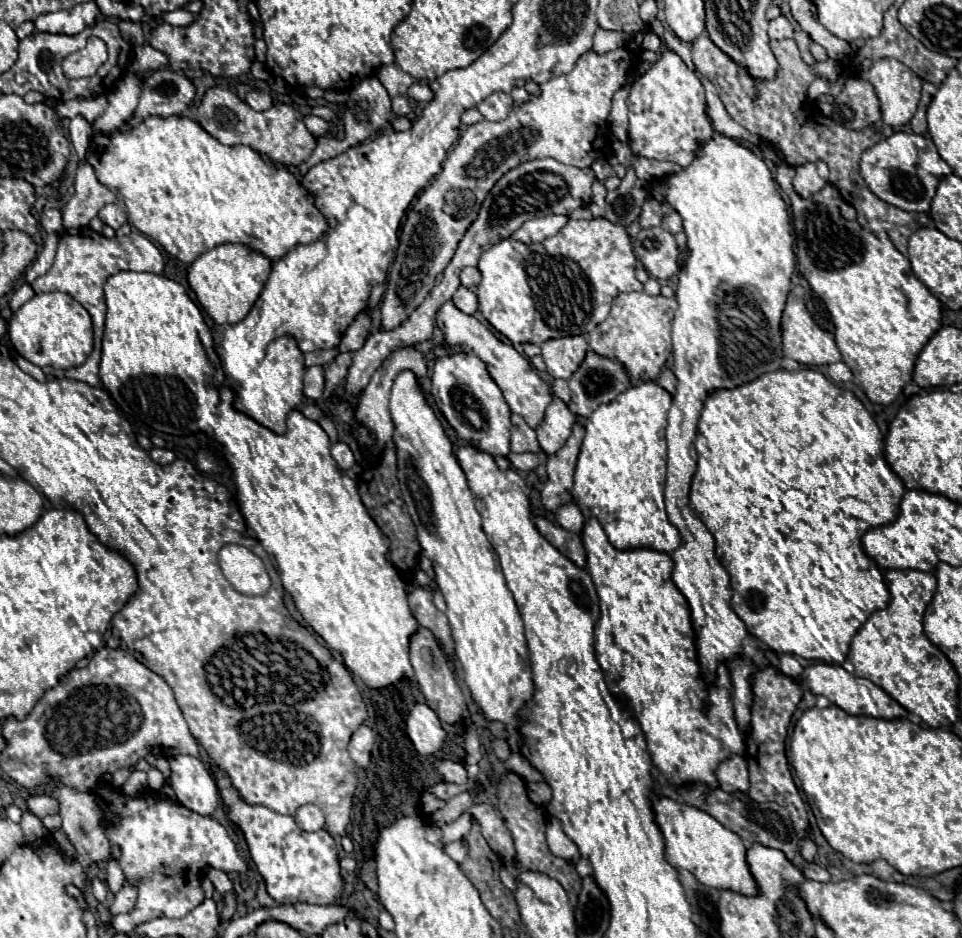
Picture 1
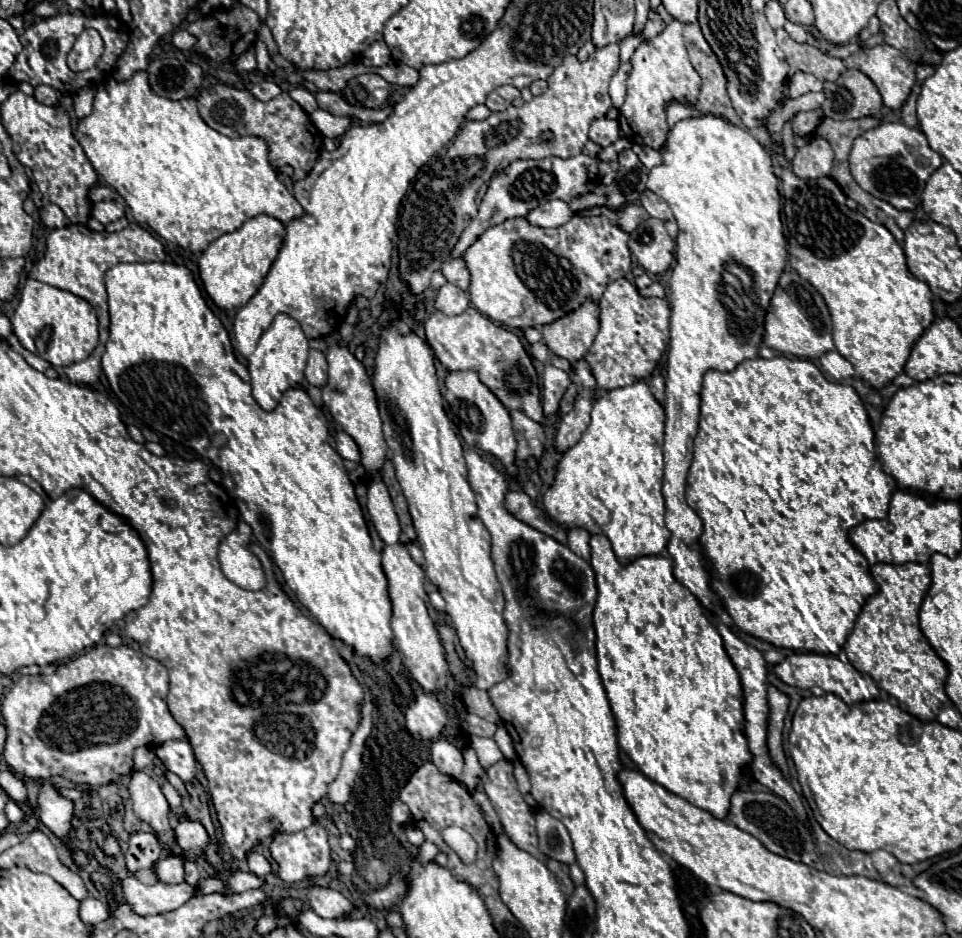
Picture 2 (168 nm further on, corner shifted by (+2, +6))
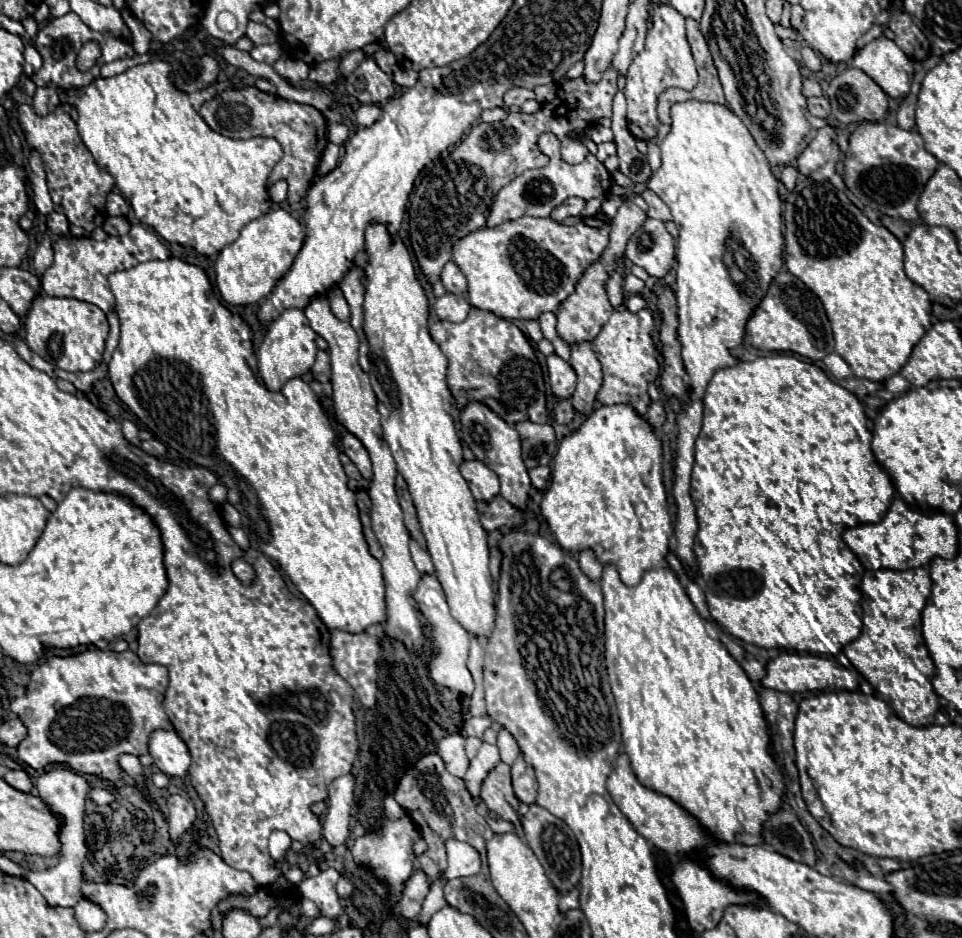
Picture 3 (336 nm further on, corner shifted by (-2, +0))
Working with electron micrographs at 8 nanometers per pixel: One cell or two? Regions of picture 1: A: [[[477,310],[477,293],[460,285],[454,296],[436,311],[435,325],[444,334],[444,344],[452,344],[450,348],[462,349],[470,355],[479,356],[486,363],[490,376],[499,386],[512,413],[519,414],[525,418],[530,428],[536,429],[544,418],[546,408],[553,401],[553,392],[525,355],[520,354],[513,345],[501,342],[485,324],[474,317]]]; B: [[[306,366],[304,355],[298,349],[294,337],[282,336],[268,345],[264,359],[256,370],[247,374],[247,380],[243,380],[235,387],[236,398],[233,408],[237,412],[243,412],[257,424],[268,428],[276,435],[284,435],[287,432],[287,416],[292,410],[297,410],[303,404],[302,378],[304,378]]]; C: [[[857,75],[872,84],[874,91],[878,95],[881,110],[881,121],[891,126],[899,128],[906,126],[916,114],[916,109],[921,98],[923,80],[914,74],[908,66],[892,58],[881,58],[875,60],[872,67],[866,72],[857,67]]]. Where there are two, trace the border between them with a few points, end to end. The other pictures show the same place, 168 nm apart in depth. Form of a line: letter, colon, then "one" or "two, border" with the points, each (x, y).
A: two, border (451, 298), (462, 311), (473, 315)
B: one
C: one

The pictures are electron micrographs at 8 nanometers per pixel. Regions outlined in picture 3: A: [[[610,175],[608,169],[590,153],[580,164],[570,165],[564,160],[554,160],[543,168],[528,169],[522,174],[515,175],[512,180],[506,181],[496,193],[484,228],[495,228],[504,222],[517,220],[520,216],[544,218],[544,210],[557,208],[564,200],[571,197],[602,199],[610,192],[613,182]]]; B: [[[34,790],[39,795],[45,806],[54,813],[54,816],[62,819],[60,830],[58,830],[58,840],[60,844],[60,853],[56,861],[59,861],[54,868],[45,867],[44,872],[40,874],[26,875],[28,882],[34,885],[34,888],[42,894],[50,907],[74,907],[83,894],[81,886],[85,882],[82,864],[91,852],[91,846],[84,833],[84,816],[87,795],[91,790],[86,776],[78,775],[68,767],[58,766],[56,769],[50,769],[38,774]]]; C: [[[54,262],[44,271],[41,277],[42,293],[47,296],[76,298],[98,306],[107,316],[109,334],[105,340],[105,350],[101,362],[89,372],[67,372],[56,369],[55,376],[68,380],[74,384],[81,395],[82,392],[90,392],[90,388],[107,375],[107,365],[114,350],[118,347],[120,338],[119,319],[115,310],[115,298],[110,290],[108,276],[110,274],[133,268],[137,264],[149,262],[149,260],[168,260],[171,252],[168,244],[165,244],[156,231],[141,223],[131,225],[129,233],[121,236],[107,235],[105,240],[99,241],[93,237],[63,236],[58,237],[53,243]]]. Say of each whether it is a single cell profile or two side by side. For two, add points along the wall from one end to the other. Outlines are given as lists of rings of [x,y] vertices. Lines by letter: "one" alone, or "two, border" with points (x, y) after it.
A: one
B: one
C: one

